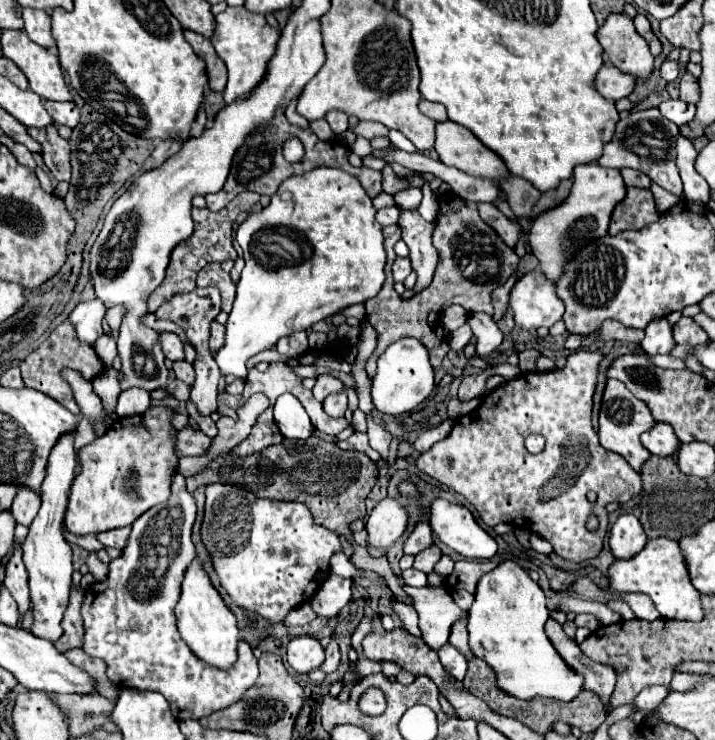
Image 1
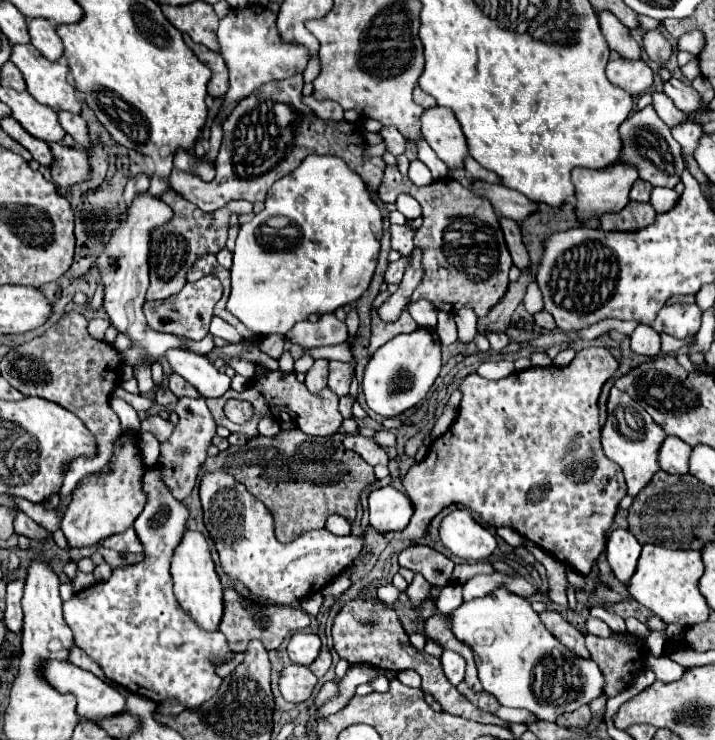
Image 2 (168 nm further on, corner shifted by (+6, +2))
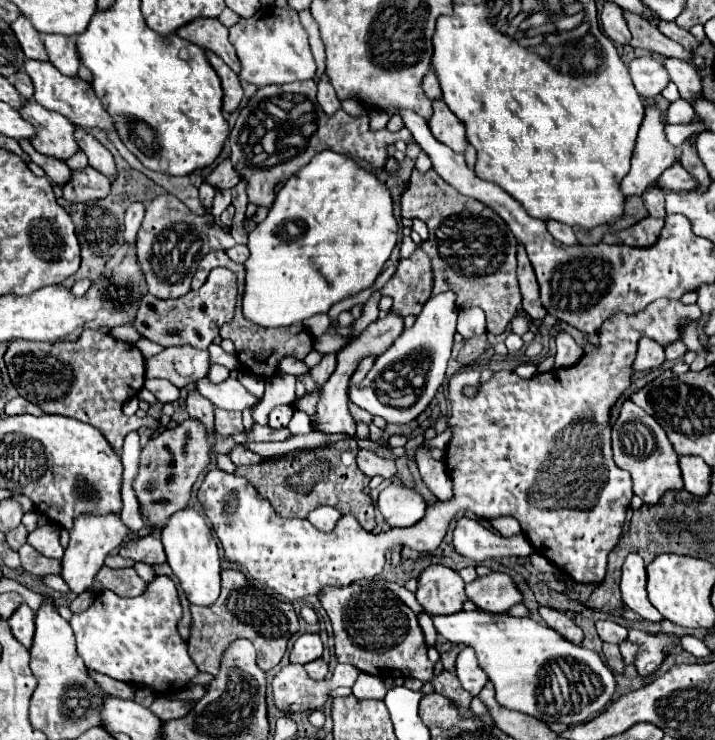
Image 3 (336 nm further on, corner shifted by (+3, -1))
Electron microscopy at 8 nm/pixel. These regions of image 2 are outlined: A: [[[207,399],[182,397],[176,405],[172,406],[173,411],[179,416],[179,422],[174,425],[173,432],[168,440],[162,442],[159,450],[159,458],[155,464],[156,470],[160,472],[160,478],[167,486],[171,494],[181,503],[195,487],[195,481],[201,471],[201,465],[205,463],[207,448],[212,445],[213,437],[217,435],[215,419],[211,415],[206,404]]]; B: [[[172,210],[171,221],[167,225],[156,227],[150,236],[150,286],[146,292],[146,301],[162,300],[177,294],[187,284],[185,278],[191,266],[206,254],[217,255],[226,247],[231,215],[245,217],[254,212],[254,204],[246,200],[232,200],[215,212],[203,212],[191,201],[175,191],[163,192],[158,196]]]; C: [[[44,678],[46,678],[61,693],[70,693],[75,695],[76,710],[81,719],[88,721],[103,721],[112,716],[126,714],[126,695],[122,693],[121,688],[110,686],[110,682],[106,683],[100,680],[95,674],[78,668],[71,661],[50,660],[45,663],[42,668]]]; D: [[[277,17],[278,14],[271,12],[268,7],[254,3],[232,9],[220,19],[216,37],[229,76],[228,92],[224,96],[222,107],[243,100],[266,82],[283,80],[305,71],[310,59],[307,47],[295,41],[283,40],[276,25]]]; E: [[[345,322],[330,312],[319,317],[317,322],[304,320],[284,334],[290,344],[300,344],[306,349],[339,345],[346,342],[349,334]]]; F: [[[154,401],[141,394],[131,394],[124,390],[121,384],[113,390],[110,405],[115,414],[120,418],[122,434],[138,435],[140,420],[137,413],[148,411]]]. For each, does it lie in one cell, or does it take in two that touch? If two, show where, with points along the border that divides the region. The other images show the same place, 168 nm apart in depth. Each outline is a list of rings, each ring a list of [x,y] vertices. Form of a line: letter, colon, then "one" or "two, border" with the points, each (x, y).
A: one
B: one
C: one
D: one
E: one
F: two, border (111, 397), (123, 398), (137, 412)

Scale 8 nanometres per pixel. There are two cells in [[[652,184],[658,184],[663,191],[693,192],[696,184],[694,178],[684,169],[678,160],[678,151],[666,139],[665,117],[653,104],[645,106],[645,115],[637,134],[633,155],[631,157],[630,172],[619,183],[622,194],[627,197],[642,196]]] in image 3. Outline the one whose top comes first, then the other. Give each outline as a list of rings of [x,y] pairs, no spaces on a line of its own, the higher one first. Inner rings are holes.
[[[653,104],[645,106],[645,115],[637,134],[633,155],[631,157],[630,172],[619,183],[622,194],[627,197],[642,196],[646,189],[655,184],[656,179],[665,169],[678,159],[678,151],[666,139],[665,117]]]
[[[675,160],[672,165],[665,169],[663,173],[658,176],[655,184],[663,191],[687,191],[693,192],[696,184],[694,178],[684,169],[680,160]]]

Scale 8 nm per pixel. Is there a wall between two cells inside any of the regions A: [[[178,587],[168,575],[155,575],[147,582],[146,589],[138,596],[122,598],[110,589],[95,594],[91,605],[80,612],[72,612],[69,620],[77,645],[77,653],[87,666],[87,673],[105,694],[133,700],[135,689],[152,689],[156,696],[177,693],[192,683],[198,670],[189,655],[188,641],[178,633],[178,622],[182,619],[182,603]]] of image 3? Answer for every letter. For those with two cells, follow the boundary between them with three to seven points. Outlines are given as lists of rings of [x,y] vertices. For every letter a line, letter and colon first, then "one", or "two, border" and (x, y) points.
A: two, border (87, 668), (93, 668), (117, 680), (128, 682), (135, 688)

